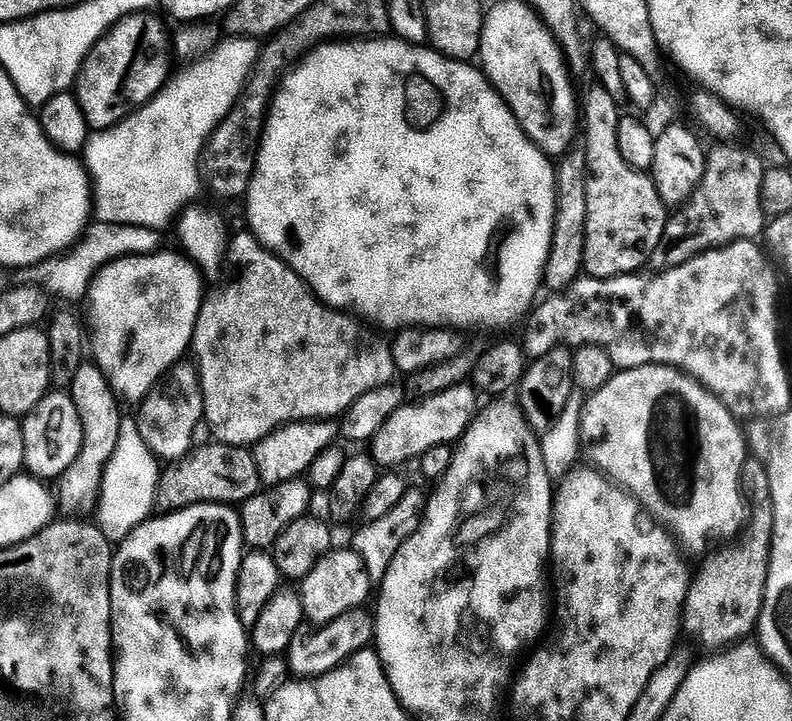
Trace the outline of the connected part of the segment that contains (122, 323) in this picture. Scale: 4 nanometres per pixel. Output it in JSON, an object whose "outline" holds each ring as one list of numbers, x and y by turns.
{"outline":[[159,250,144,256,126,256,111,261,93,277,88,287,86,304,88,320,92,323,90,356,96,367,104,372,117,397,124,399,125,396,133,402,146,399,168,375,168,371,185,359,184,351,193,347,196,320,206,295,205,281,196,264,187,255,177,252]]}

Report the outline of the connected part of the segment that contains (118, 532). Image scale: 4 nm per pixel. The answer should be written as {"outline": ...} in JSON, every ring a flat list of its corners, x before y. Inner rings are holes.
{"outline":[[121,419,118,446,110,462,104,465,104,481,94,513,95,523,108,540,125,540,138,525,153,515,161,471,161,461,148,449,146,442,142,442,142,434,135,419]]}

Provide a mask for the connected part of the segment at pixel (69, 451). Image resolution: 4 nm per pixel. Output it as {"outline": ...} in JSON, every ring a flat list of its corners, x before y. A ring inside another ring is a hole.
{"outline":[[49,391,32,413,23,417,24,466,27,475,41,481,59,481,78,458,84,441,82,418,74,406,71,395,65,391]]}

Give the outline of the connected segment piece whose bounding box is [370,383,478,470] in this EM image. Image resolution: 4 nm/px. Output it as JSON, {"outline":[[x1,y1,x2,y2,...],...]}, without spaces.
{"outline":[[463,383,442,394,417,399,417,404,403,403,371,439,372,460,381,469,396,470,401,467,399,464,408,464,411,460,412,463,419,461,420,457,426,454,426,450,434,450,434,446,455,445,472,425,472,418,478,411,476,399,478,399,476,389]]}

